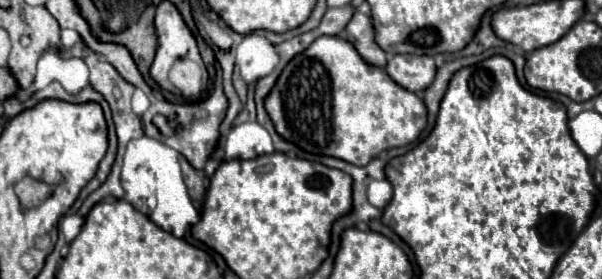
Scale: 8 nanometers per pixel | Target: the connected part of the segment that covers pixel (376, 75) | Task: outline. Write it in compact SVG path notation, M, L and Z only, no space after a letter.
M329 35L315 39L303 53L295 55L287 63L265 97L265 109L281 139L297 145L305 153L337 157L357 167L365 167L385 149L409 145L419 137L427 123L427 109L415 93L399 87L383 69L365 63L347 39Z

